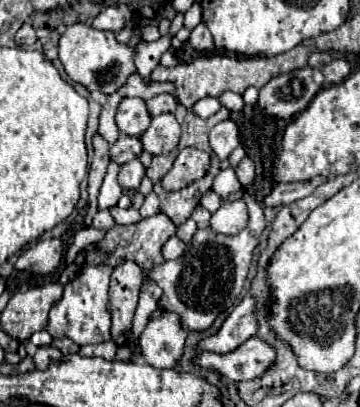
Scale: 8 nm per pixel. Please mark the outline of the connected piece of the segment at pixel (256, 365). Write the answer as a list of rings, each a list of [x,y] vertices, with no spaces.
[[[253,336],[227,354],[199,352],[193,358],[193,364],[201,366],[203,370],[219,372],[233,382],[239,382],[259,378],[273,364],[273,360],[275,360],[273,348],[267,342]]]

